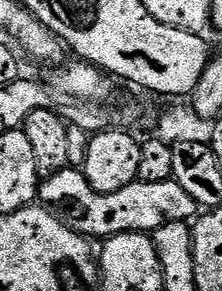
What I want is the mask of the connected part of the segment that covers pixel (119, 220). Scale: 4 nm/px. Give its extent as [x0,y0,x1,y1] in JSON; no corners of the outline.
[39,167,198,241]

